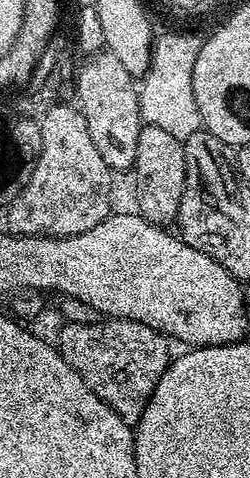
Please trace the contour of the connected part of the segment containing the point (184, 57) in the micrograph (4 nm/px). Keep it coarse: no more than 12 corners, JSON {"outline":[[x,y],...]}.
{"outline":[[166,34],[140,78],[145,125],[203,129],[192,88],[204,38]]}

